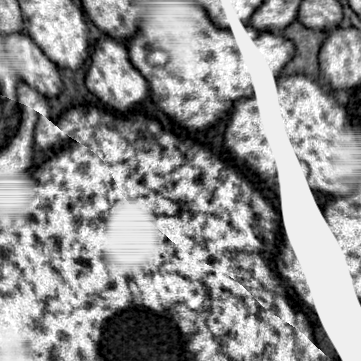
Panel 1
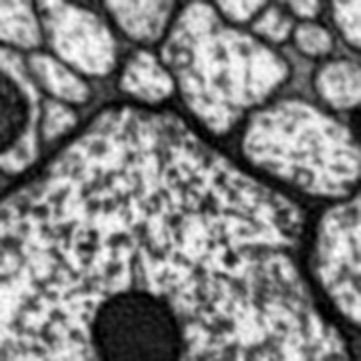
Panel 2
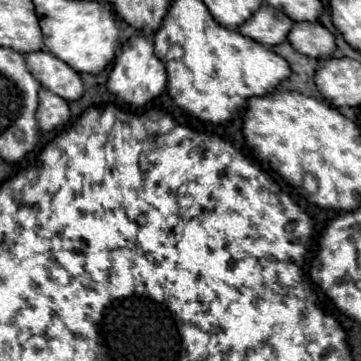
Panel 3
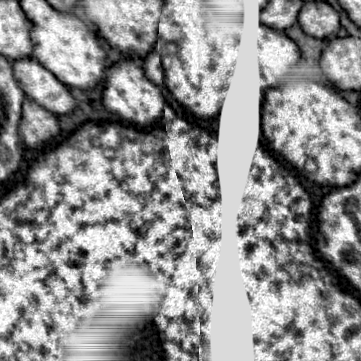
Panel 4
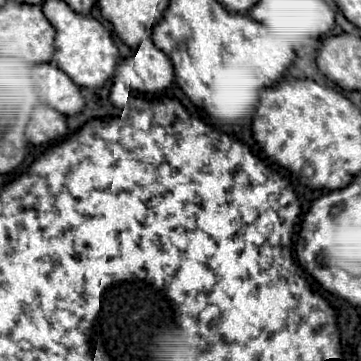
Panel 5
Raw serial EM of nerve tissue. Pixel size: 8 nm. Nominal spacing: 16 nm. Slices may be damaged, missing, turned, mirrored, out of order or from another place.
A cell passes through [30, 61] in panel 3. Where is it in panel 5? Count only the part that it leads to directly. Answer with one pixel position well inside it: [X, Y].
[55, 89]

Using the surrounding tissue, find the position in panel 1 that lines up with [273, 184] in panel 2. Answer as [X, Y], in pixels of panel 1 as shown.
[252, 182]

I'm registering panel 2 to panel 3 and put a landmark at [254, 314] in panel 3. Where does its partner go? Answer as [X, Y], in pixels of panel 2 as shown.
[258, 313]

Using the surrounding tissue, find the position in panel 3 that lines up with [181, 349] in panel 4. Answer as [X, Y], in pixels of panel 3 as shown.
[199, 330]

